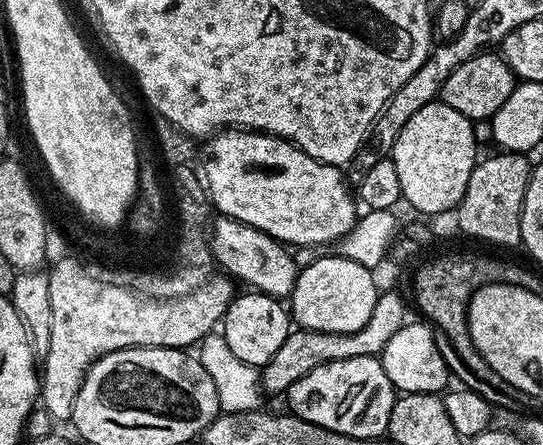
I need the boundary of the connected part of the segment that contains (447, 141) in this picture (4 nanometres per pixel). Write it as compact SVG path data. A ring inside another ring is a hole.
M437 101L418 109L406 125L402 125L402 133L398 133L398 141L394 141L391 158L394 169L398 169L398 181L402 185L402 199L409 203L421 216L440 215L443 211L451 212L459 207L466 193L466 184L470 181L470 173L478 162L478 144L475 141L473 120L467 119L458 109L450 109L443 101Z

